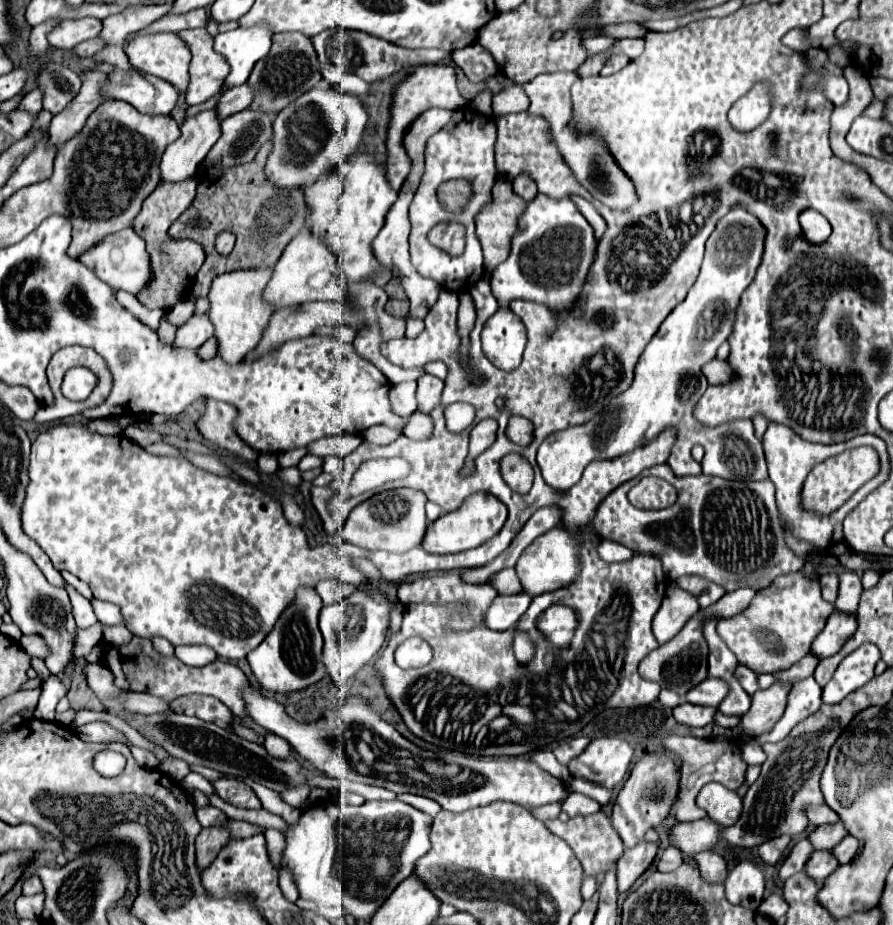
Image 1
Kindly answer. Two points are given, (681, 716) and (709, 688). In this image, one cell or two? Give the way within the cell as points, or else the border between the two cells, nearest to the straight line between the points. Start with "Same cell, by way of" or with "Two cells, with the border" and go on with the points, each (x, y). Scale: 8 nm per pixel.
Two cells, with the border (682, 701), (692, 703), (692, 705), (703, 705), (718, 708)

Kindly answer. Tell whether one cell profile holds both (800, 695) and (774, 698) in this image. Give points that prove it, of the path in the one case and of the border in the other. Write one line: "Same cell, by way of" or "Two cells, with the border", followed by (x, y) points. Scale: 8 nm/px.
Two cells, with the border (755, 738), (762, 733), (768, 732), (769, 728), (772, 728), (780, 720), (780, 717), (786, 710), (788, 695), (792, 690), (793, 684)

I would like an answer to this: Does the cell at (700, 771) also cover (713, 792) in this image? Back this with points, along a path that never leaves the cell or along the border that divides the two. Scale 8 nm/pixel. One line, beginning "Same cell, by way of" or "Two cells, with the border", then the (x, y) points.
Two cells, with the border (707, 816), (705, 809), (698, 807), (696, 797), (708, 783), (721, 783), (724, 787), (728, 787), (728, 789), (736, 790)

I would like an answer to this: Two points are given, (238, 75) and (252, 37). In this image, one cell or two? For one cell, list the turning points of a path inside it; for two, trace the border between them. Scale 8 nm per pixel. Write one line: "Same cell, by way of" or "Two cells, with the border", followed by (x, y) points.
Same cell, by way of (239, 74)

